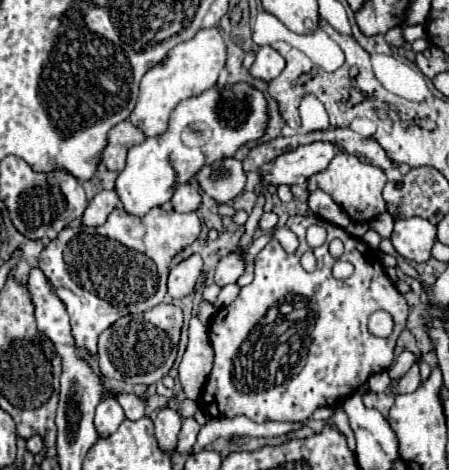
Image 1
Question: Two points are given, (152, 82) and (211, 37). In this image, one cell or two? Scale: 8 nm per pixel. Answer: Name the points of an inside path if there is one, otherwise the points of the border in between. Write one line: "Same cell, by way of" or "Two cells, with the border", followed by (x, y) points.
Same cell, by way of (178, 81)

